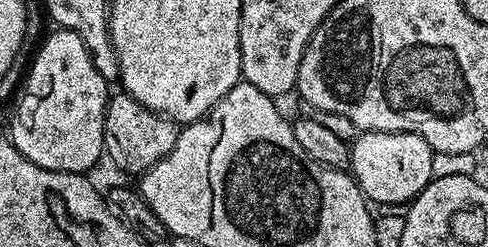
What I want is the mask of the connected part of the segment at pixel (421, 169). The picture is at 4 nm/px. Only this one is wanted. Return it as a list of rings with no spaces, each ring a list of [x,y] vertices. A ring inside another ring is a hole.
[[[359,132],[349,146],[348,169],[366,196],[367,202],[378,205],[402,205],[414,200],[435,176],[434,149],[415,133]]]

